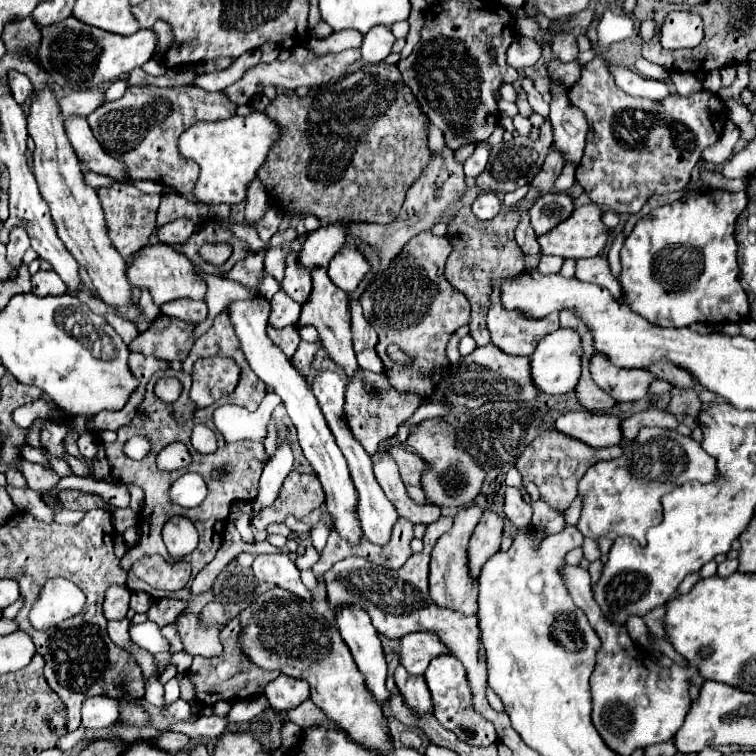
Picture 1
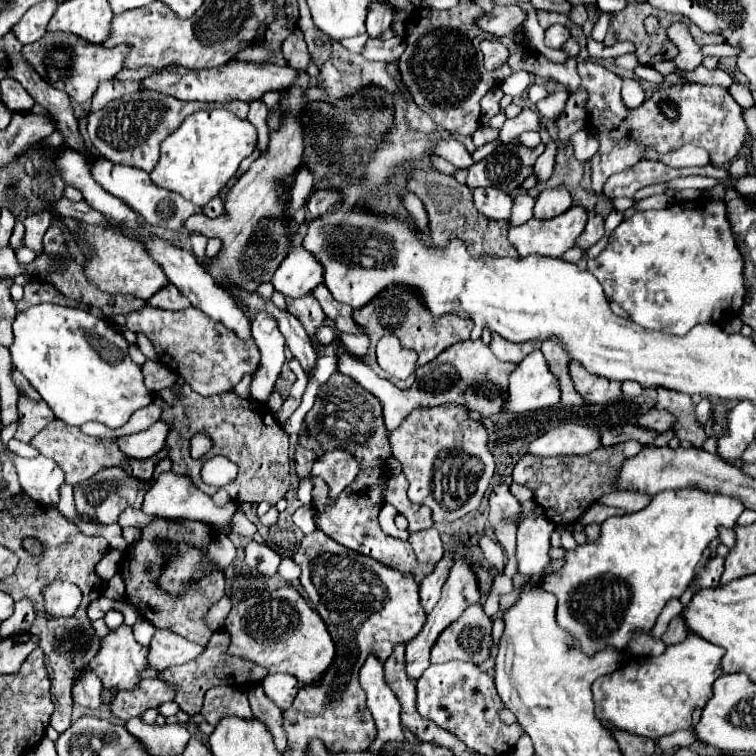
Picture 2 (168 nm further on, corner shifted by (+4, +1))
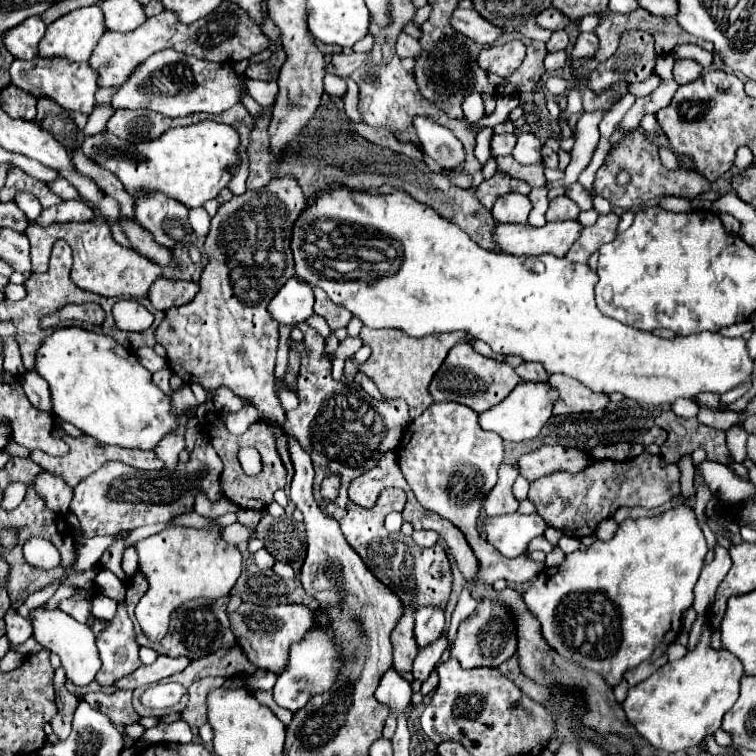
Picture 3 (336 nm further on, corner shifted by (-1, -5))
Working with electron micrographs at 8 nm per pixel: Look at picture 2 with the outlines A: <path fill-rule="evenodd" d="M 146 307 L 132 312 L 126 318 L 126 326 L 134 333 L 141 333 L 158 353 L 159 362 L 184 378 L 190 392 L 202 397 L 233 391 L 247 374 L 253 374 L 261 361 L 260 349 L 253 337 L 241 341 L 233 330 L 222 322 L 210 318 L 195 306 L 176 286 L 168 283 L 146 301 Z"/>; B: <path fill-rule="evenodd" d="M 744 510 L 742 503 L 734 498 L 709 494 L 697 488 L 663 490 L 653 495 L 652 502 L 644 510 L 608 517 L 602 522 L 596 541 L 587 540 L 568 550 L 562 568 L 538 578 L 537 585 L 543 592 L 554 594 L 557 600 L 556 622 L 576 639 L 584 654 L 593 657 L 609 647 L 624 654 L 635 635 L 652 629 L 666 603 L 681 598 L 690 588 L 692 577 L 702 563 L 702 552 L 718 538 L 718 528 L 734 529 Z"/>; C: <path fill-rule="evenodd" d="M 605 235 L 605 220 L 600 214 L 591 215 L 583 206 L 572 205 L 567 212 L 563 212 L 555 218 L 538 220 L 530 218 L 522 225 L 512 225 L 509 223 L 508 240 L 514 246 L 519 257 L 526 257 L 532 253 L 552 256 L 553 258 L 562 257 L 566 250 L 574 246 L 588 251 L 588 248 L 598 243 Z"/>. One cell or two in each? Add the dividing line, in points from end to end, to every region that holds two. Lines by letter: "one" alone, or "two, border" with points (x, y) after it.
A: two, border (147, 305), (172, 310), (190, 306)
B: one
C: two, border (590, 214), (587, 217), (582, 232), (575, 239), (575, 245)

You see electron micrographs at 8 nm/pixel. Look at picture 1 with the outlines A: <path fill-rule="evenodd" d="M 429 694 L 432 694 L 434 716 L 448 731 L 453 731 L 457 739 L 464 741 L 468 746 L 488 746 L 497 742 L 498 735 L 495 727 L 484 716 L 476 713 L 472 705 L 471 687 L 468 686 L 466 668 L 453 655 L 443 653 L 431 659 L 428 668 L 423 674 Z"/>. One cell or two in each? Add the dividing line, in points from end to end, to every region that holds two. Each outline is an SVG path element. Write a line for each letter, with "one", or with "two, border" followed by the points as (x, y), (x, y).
A: one

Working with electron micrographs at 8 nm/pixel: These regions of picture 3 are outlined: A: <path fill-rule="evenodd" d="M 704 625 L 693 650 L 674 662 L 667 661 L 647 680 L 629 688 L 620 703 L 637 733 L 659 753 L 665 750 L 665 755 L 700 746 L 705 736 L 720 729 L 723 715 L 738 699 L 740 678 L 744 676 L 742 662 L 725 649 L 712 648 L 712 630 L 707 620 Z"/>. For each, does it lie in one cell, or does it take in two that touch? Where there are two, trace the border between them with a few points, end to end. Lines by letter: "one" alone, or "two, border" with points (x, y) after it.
A: one

